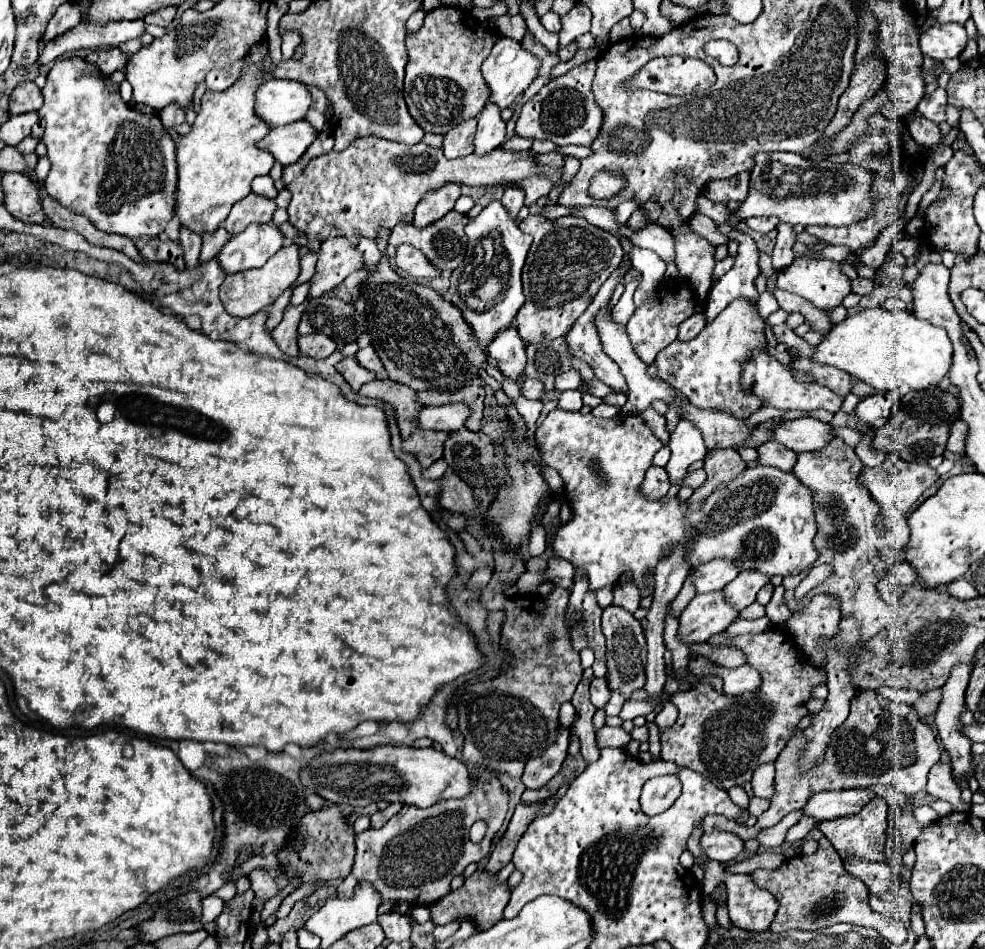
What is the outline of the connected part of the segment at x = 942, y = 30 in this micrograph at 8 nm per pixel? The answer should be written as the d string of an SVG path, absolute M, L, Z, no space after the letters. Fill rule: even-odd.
M935 23L919 37L919 49L923 55L943 61L947 57L959 57L967 45L967 31L959 23Z

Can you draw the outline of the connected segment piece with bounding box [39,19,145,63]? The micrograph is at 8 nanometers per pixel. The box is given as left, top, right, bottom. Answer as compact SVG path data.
M143 19L119 21L119 23L107 23L107 25L79 23L77 27L55 37L53 41L49 41L39 55L39 63L51 63L57 57L61 57L63 53L83 49L83 47L89 47L89 49L105 47L105 45L117 47L123 41L139 39L143 33L145 33Z

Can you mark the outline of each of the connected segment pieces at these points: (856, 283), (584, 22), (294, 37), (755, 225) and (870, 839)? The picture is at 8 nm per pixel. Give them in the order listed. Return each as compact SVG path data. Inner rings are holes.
M857 277L851 281L851 291L853 293L859 293L859 295L869 295L873 291L873 281L871 279L863 279L863 277Z
M577 3L567 15L561 17L561 31L559 31L559 47L567 47L571 41L575 41L579 35L587 33L591 27L591 11Z
M292 31L282 35L282 60L287 61L294 55L295 49L301 43L301 37L298 32Z
M751 217L751 219L747 219L747 225L759 233L773 231L777 227L777 223L779 223L779 219L775 219L775 217Z
M873 797L863 811L849 815L849 817L837 817L831 821L821 821L817 829L833 843L833 847L839 853L855 855L859 859L873 859L873 861L885 861L885 841L887 841L887 803L883 797Z

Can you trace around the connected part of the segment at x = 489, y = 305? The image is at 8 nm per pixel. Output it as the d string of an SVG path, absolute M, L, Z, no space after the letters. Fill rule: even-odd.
M499 201L489 203L473 221L469 221L465 225L465 235L469 239L467 253L463 259L463 269L457 267L451 273L449 301L463 313L463 319L471 327L479 347L487 351L495 335L513 325L517 311L525 303L521 269L531 245L531 235L525 235L517 227Z

